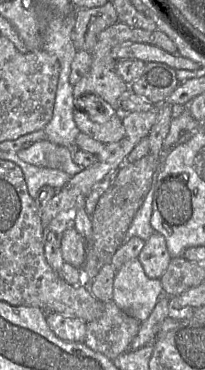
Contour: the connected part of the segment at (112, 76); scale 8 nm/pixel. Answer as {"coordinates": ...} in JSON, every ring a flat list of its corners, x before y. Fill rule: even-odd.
{"coordinates":[[117,22,103,30,97,38,96,45,91,51,92,64,89,72,73,86,73,96,81,98,83,95,97,95,107,101,115,109,120,111,120,97,130,89,127,84,116,71,116,49,121,44,146,43,157,46,171,54,178,54,176,44,162,31,147,31,143,29,132,28,124,23]]}

